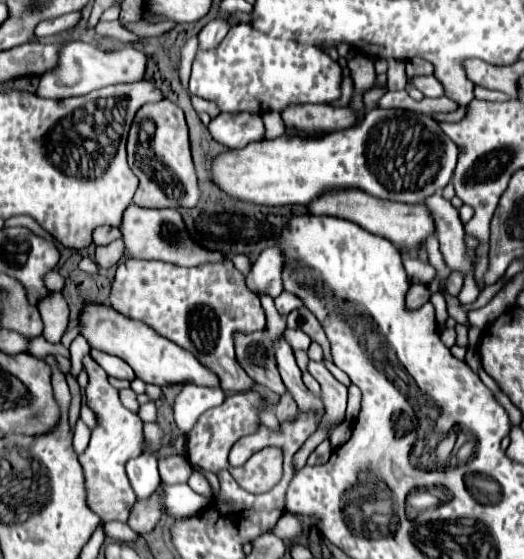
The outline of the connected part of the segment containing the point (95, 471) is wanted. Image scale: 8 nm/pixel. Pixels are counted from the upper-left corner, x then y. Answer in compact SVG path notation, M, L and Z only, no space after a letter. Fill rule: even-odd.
M84 357L84 369L88 371L88 387L86 387L86 403L98 415L98 427L92 431L90 443L86 451L80 455L80 465L84 469L86 479L86 505L106 523L106 521L122 521L126 523L130 511L136 503L136 495L130 487L126 475L126 463L142 453L142 421L136 413L126 409L118 399L118 389L108 383L106 371L92 359Z

